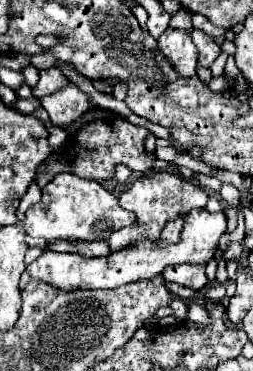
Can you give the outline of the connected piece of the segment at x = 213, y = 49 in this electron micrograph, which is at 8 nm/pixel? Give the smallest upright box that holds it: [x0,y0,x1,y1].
[192,30,220,66]

